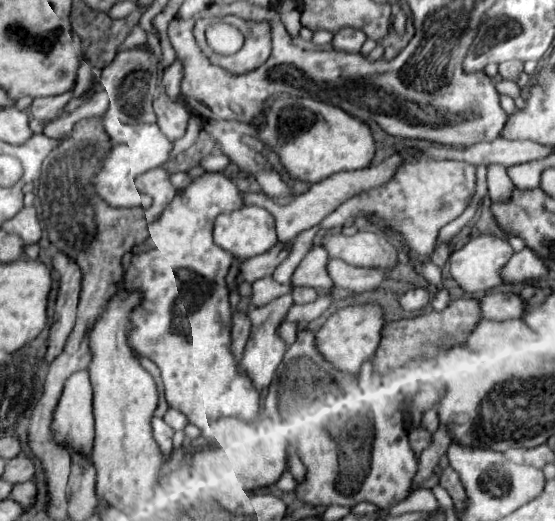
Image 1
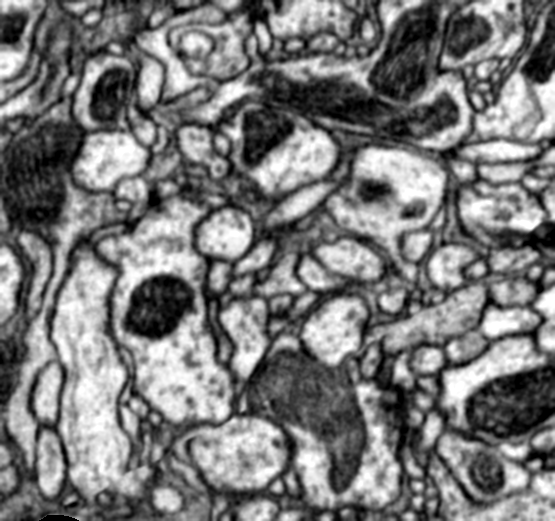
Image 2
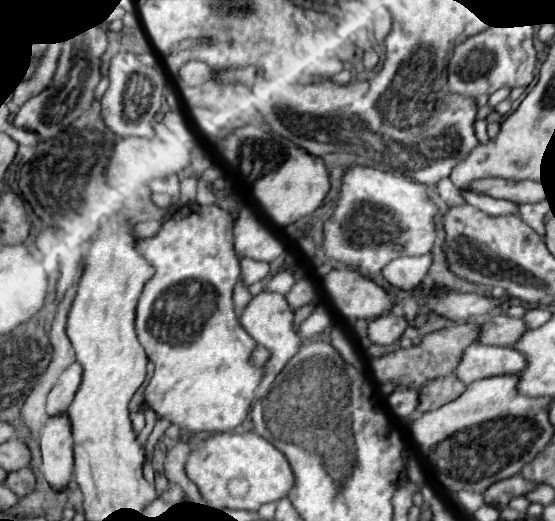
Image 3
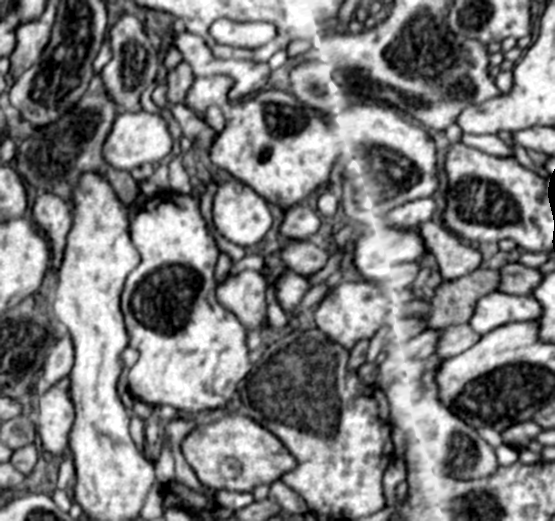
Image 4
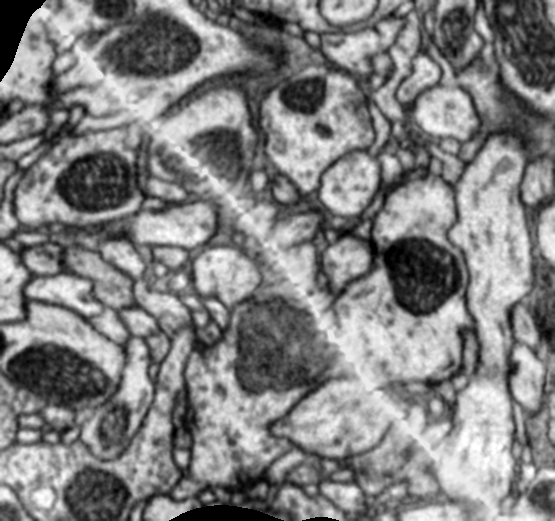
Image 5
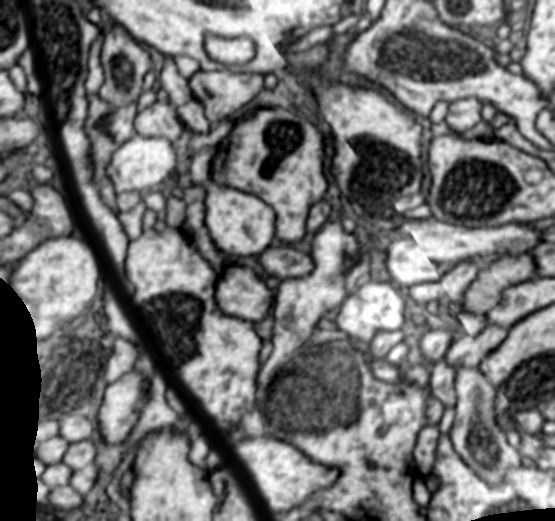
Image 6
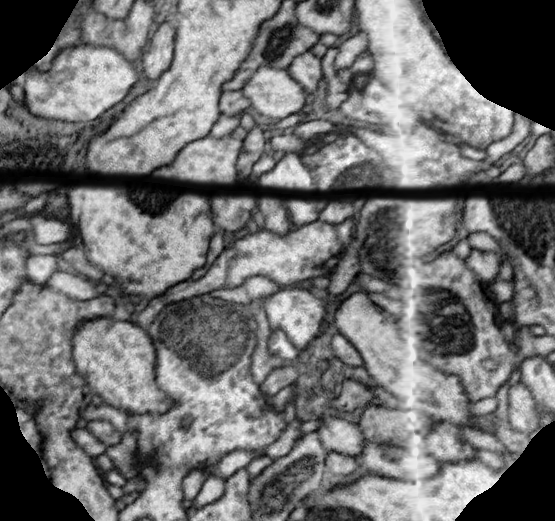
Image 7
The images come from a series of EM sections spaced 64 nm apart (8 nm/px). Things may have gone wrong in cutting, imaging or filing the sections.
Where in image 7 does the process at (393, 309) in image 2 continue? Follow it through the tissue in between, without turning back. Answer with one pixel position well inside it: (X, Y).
(342, 349)

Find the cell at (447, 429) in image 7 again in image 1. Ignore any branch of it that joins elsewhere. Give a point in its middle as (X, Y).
(498, 306)

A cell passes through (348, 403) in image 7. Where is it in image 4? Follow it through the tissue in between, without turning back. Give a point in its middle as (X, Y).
(455, 260)

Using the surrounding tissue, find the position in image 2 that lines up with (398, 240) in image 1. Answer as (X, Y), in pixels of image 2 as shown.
(374, 244)

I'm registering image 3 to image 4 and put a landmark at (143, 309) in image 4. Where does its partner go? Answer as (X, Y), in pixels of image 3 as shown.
(158, 325)

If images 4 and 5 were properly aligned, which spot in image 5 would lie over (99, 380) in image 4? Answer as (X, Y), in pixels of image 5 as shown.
(489, 356)

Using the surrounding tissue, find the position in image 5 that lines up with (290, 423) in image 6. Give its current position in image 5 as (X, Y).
(302, 371)

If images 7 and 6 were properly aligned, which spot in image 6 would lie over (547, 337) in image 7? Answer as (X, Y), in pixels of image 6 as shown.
(550, 113)

